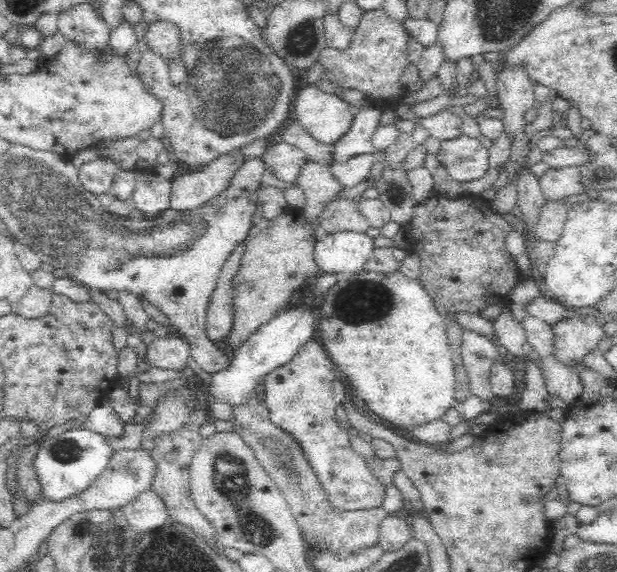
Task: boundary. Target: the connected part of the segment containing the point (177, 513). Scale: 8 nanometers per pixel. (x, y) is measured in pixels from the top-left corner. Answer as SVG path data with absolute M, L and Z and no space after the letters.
M198 408L195 412L191 412L191 416L185 420L185 424L173 432L163 432L153 439L153 448L149 449L146 453L151 457L151 460L156 466L155 474L153 477L153 490L166 505L169 513L169 522L181 522L187 525L197 533L203 535L207 539L209 545L217 547L218 551L221 547L217 543L214 530L210 522L199 512L195 502L191 499L191 490L189 485L190 480L190 464L193 455L199 450L203 438L200 434L201 424L210 417L208 409Z

